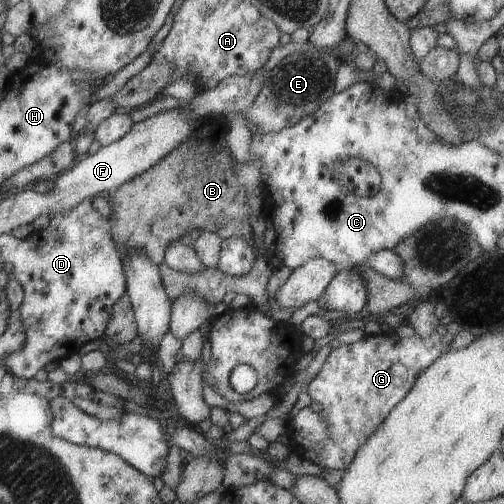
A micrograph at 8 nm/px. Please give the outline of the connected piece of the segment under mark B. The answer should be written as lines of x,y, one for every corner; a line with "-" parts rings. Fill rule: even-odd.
210,116
196,125
196,131
183,144
109,193
109,234
120,256
129,250
143,250
153,264
160,265
164,247
193,229
208,230
221,240
237,238
250,248
249,205
245,187
234,175
236,162
227,148
226,136
227,120

